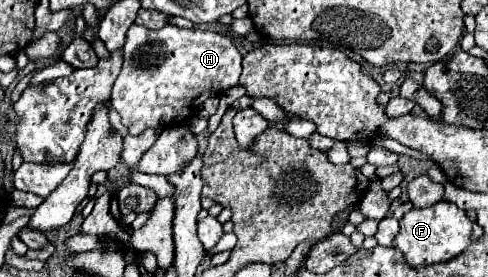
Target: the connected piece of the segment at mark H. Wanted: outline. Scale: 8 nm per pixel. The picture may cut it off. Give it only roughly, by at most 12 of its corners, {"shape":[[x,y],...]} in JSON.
{"shape":[[132,25],[112,107],[130,135],[234,87],[230,37]]}

